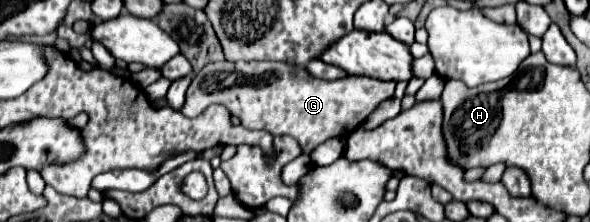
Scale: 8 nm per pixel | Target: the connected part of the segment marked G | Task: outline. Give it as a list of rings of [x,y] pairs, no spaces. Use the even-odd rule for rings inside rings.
[[[223,60],[223,62],[211,62],[199,74],[195,74],[185,96],[185,104],[179,112],[187,118],[195,118],[207,106],[223,104],[231,110],[233,116],[241,120],[241,126],[249,130],[267,130],[273,136],[279,136],[279,134],[293,136],[301,144],[303,152],[311,154],[319,144],[323,144],[323,140],[339,138],[347,134],[349,130],[353,132],[355,128],[359,128],[365,122],[365,118],[383,100],[389,100],[393,96],[395,84],[397,82],[393,80],[385,82],[385,80],[377,80],[369,76],[347,76],[347,78],[329,82],[329,80],[319,80],[311,76],[305,66],[293,66],[285,62],[227,62]]]

